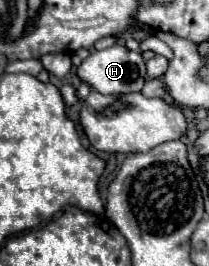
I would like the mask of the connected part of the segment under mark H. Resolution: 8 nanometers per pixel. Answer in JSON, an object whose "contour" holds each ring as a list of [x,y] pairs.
{"contour":[[[114,44],[106,50],[92,50],[90,56],[84,58],[82,64],[76,68],[76,74],[82,82],[86,82],[92,90],[100,94],[128,94],[142,90],[146,78],[146,66],[140,52],[128,50],[122,44]]]}

